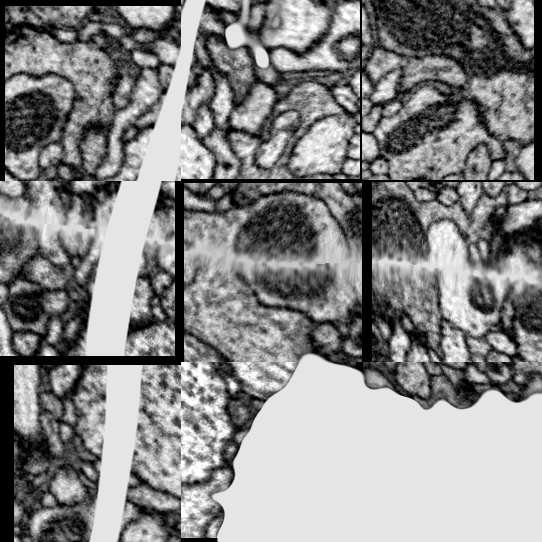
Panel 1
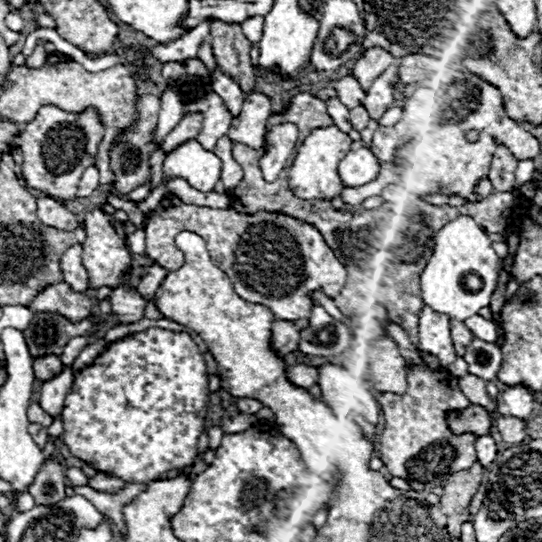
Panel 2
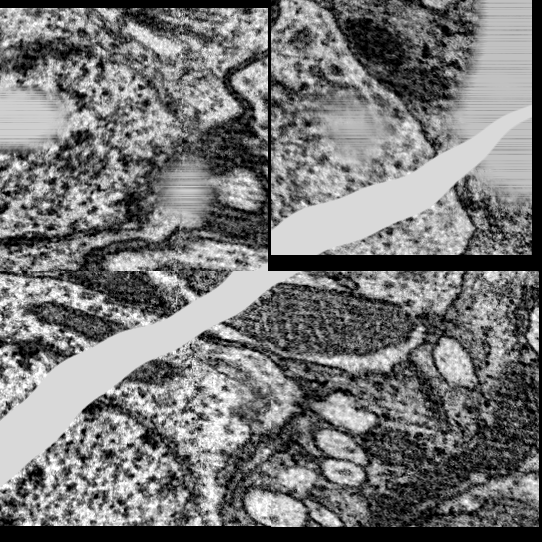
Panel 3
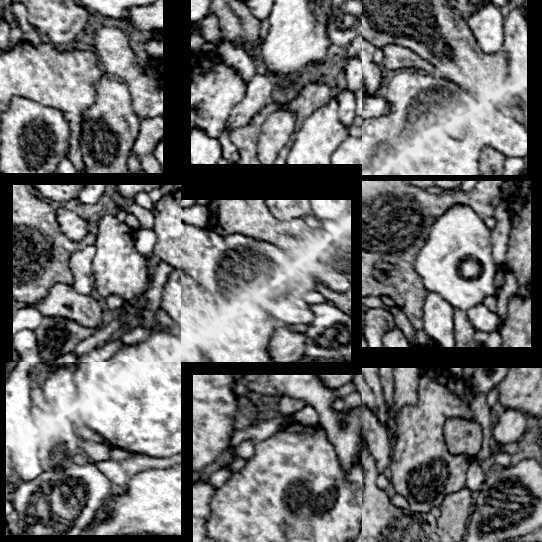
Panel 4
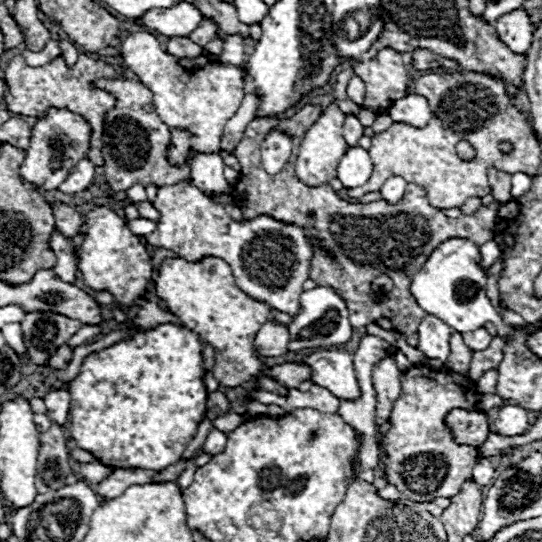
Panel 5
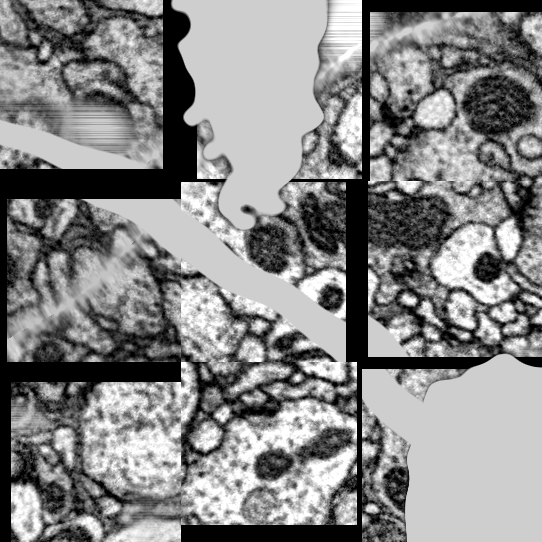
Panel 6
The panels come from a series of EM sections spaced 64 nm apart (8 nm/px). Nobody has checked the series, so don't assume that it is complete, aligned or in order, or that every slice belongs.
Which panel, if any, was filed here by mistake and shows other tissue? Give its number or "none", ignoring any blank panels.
3

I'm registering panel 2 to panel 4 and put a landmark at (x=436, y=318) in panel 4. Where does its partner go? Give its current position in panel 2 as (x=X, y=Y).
(x=433, y=331)

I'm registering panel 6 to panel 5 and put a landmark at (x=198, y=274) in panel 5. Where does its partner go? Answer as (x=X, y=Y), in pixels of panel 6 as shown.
(x=182, y=284)

